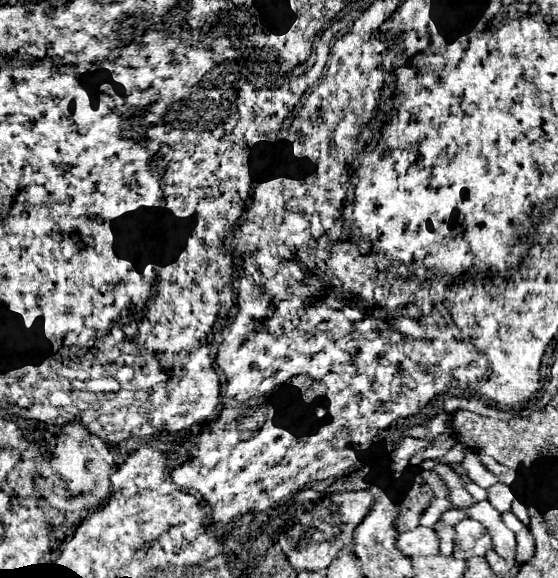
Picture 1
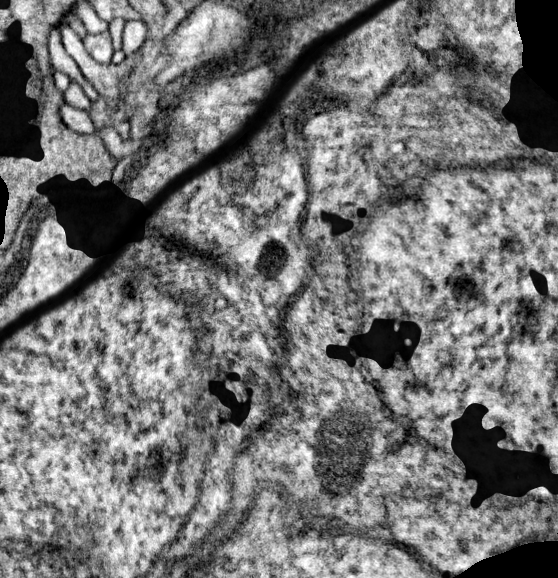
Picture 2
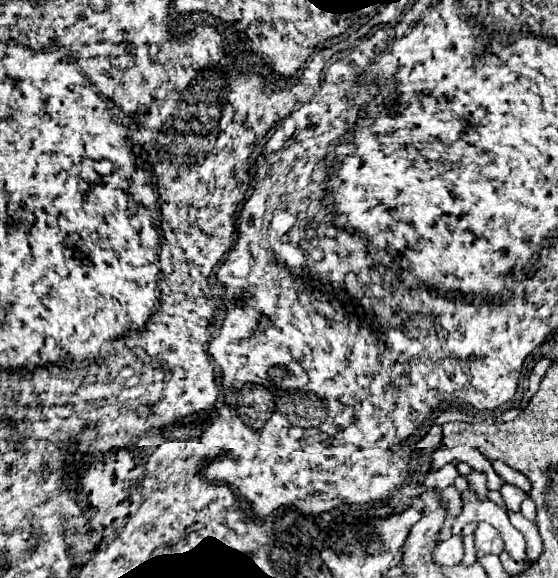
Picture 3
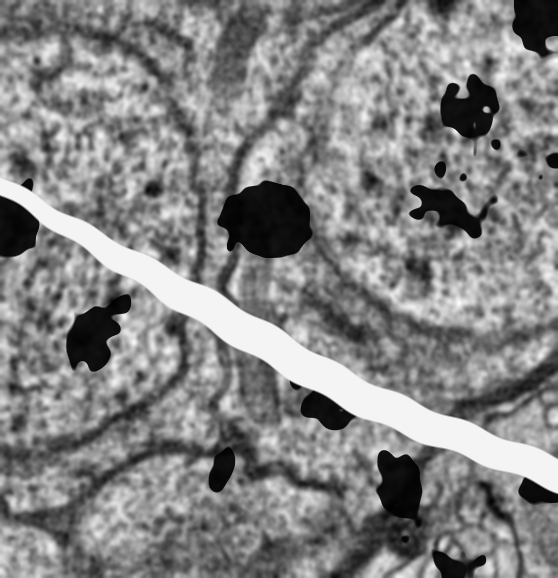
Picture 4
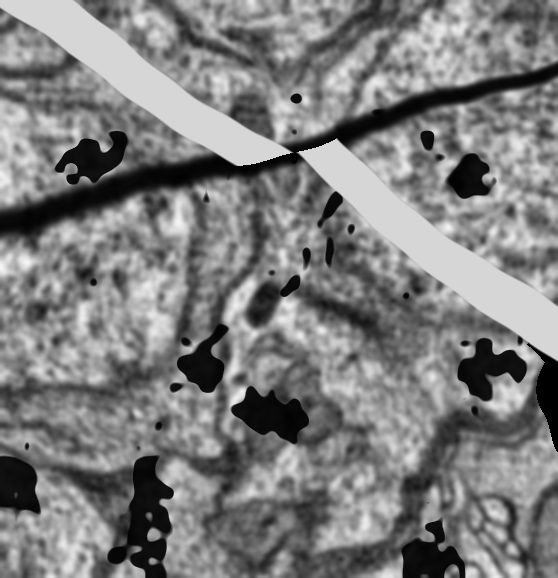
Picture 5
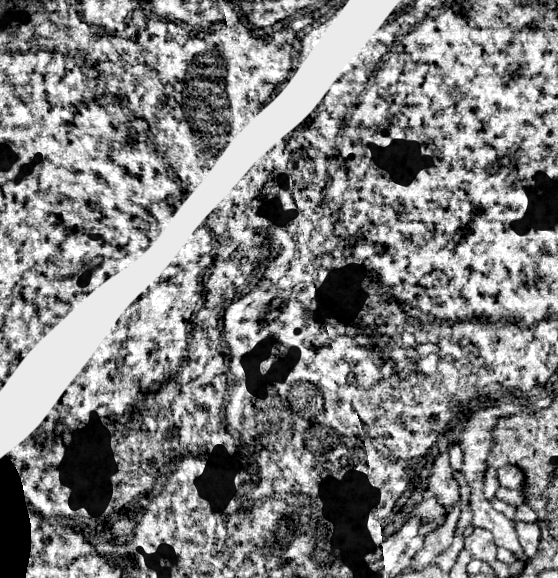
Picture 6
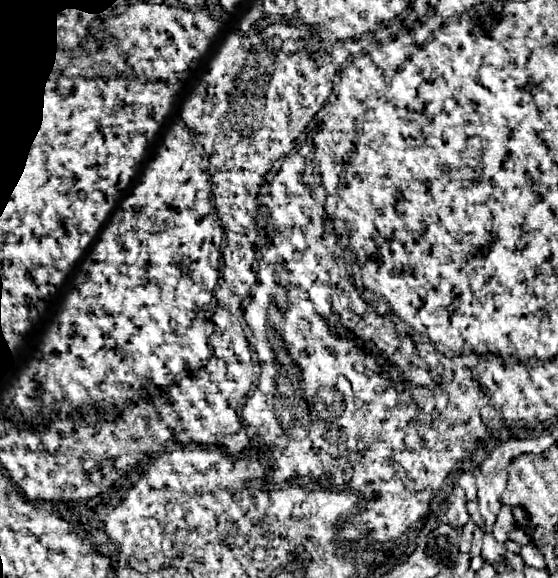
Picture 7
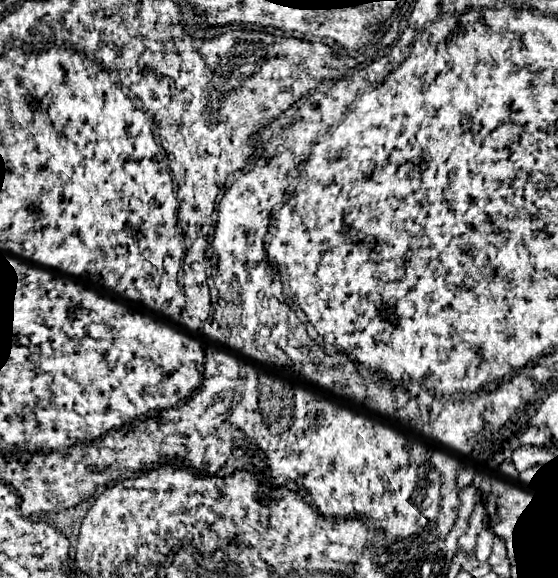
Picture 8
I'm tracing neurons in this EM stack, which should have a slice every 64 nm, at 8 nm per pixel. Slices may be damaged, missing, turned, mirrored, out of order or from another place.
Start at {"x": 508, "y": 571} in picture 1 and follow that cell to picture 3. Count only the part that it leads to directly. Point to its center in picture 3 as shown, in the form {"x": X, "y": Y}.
{"x": 514, "y": 568}

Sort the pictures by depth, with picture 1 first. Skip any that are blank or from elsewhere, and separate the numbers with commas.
1, 3, 2, 5, 6, 7, 4, 8

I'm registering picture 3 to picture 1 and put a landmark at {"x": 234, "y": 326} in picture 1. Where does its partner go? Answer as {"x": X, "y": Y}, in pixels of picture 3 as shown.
{"x": 228, "y": 328}

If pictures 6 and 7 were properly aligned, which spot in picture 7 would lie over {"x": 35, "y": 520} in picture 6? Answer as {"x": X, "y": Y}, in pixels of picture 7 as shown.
{"x": 16, "y": 495}

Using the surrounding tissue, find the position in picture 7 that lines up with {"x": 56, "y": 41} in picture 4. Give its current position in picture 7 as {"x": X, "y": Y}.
{"x": 121, "y": 80}

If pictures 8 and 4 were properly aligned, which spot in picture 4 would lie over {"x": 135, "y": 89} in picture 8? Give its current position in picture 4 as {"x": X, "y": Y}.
{"x": 147, "y": 54}

